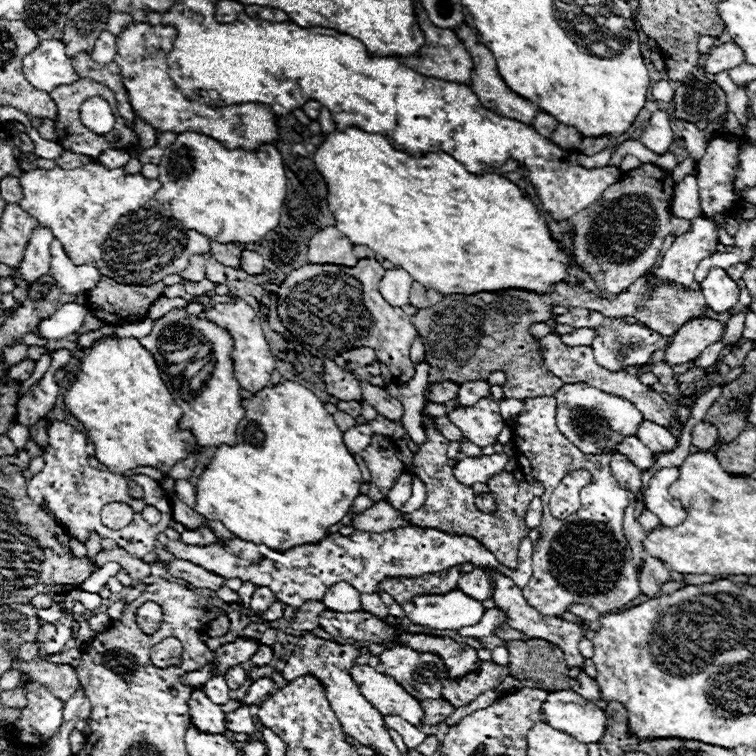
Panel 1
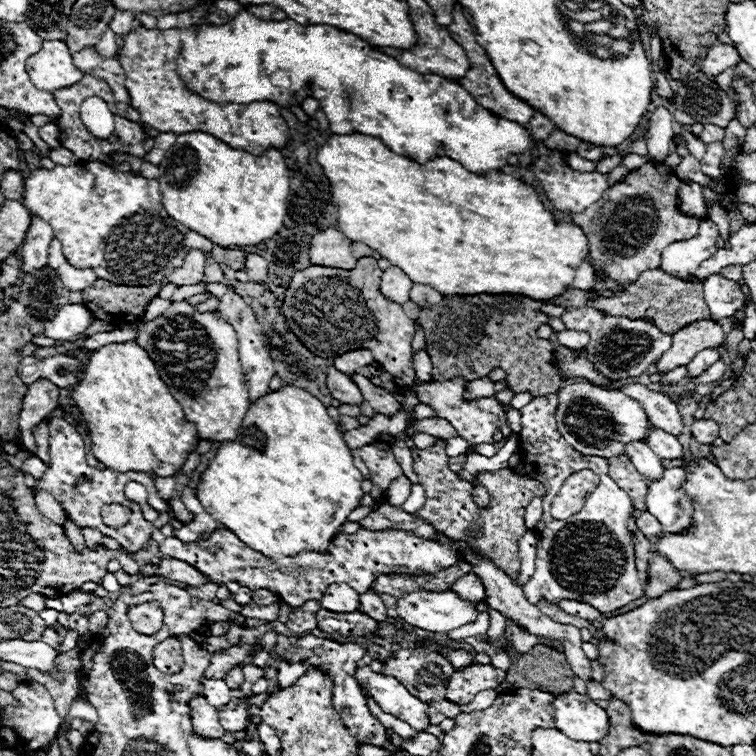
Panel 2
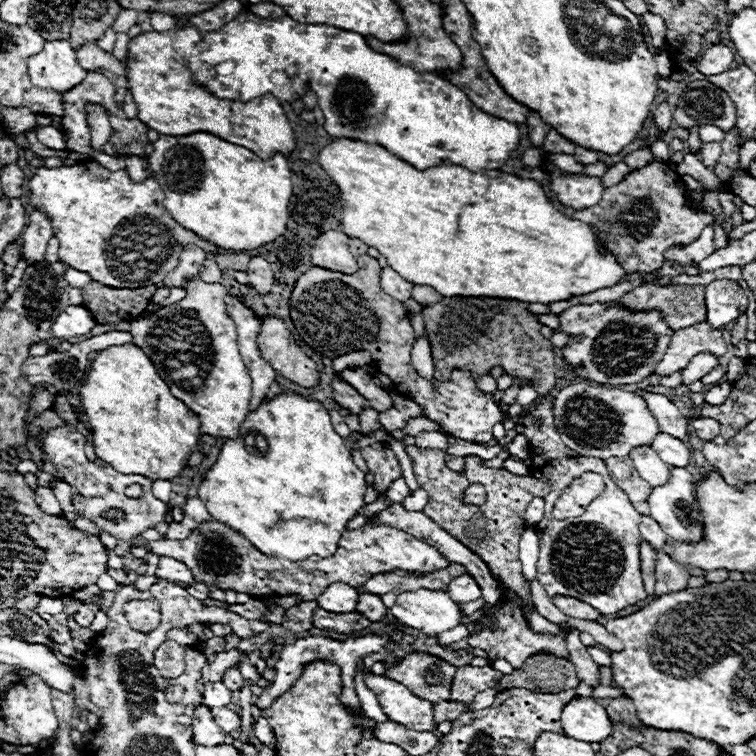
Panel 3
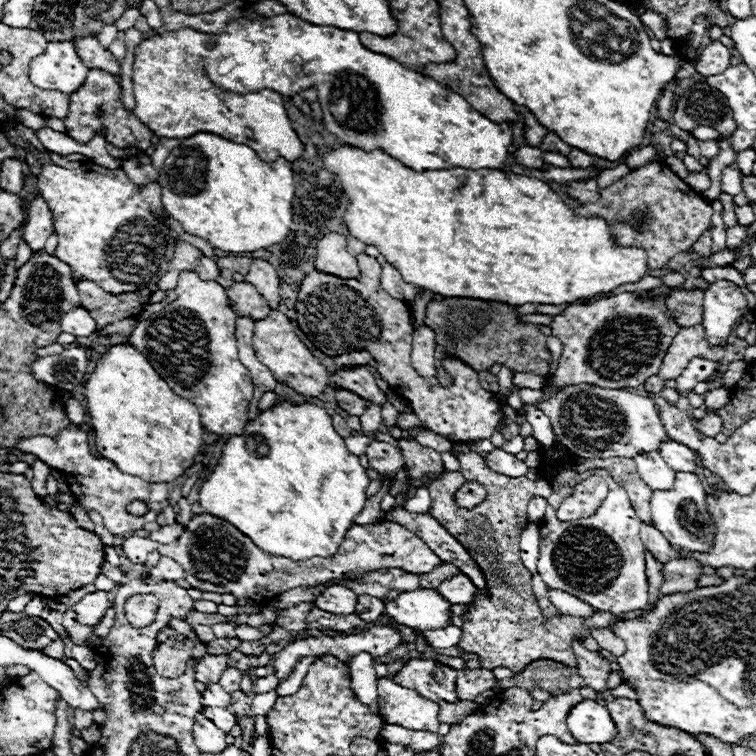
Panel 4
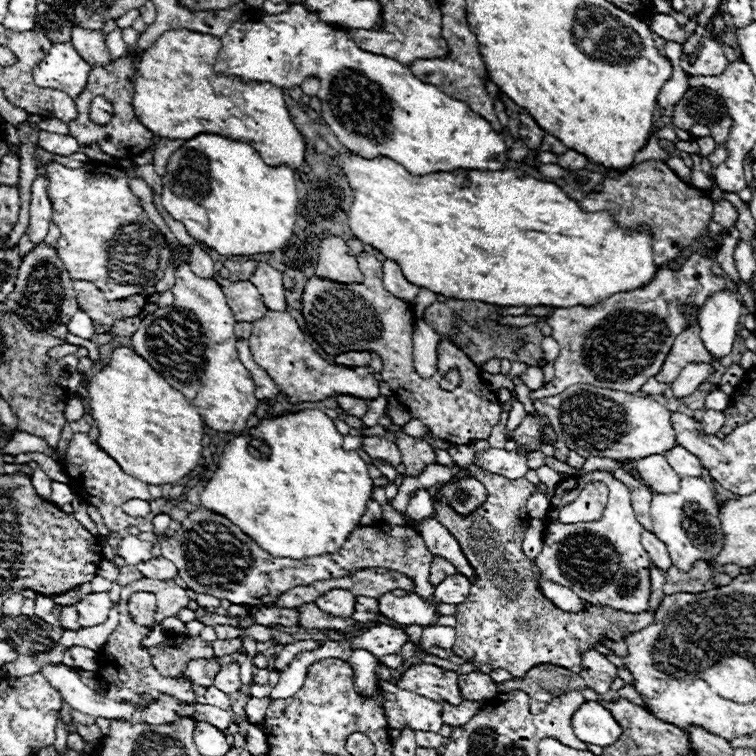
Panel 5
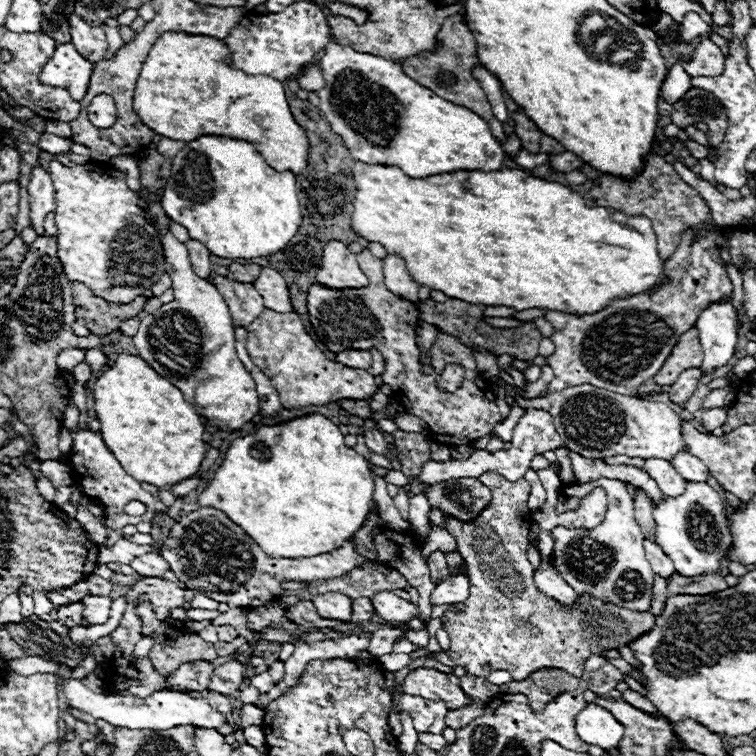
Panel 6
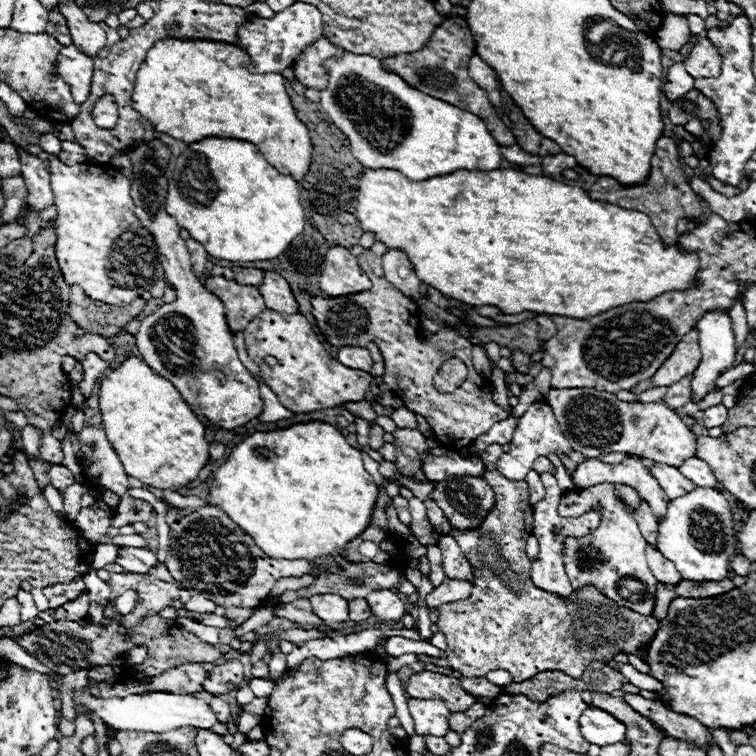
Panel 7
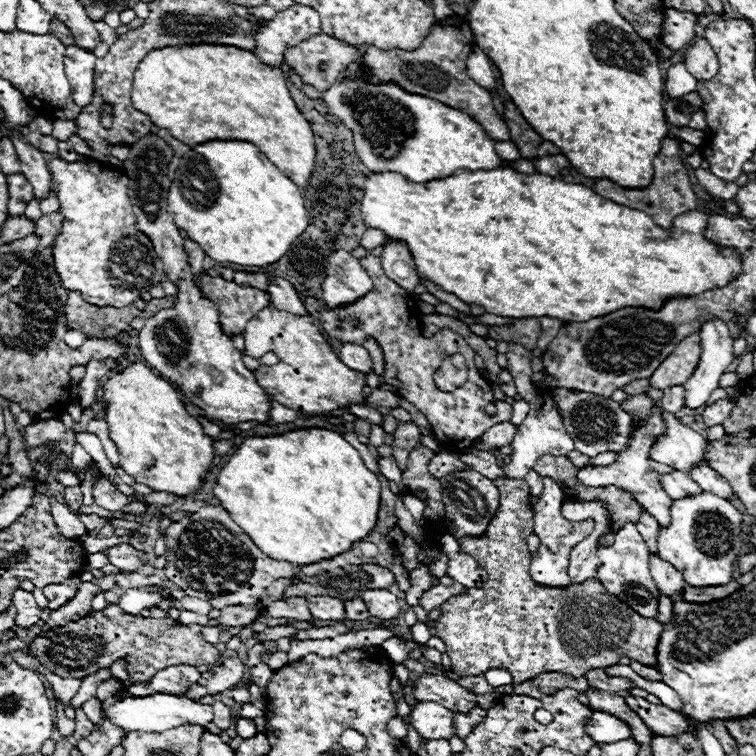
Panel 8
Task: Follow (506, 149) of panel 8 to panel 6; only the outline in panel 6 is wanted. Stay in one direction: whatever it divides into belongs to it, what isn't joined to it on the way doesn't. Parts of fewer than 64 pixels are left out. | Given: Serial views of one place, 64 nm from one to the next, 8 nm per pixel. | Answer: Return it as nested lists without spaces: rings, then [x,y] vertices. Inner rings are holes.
[[[520,152],[516,158],[512,158],[516,164],[520,164],[522,168],[536,168],[536,166],[540,166],[540,164],[548,164],[548,158],[550,158],[550,154],[530,154],[530,152]]]

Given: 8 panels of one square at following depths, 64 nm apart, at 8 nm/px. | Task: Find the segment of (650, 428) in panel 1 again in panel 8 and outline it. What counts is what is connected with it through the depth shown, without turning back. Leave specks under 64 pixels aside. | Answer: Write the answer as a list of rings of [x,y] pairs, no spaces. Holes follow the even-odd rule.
[[[708,464],[694,466],[692,470],[688,470],[688,476],[692,476],[692,480],[696,480],[696,484],[700,484],[700,488],[706,492],[716,492],[718,496],[724,496],[724,498],[734,496],[730,484],[722,476],[718,476]]]

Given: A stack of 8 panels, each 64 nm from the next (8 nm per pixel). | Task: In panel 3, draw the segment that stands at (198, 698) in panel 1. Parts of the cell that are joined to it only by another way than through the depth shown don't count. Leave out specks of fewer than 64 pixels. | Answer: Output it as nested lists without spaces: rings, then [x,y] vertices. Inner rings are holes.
[[[200,704],[196,706],[196,712],[194,712],[194,740],[198,744],[208,744],[208,746],[216,746],[216,744],[224,744],[224,732],[222,728],[216,724],[214,720],[214,714],[210,712],[208,706]]]

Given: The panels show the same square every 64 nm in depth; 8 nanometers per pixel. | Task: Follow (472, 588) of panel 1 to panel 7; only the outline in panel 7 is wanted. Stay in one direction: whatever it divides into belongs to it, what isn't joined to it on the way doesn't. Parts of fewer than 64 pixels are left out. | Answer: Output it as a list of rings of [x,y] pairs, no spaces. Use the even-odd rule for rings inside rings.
[[[446,578],[440,586],[436,586],[430,592],[430,596],[426,596],[426,604],[428,604],[428,608],[438,608],[440,604],[464,600],[470,596],[470,592],[472,592],[472,584],[468,580]]]

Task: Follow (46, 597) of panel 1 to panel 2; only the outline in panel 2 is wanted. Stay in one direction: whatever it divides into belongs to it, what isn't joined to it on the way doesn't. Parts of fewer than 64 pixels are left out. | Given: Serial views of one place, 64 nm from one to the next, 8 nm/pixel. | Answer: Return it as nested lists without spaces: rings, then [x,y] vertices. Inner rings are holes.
[[[32,594],[32,596],[26,596],[20,604],[22,604],[22,606],[28,606],[28,608],[32,608],[32,610],[36,610],[36,612],[40,612],[40,610],[46,608],[46,596]]]

